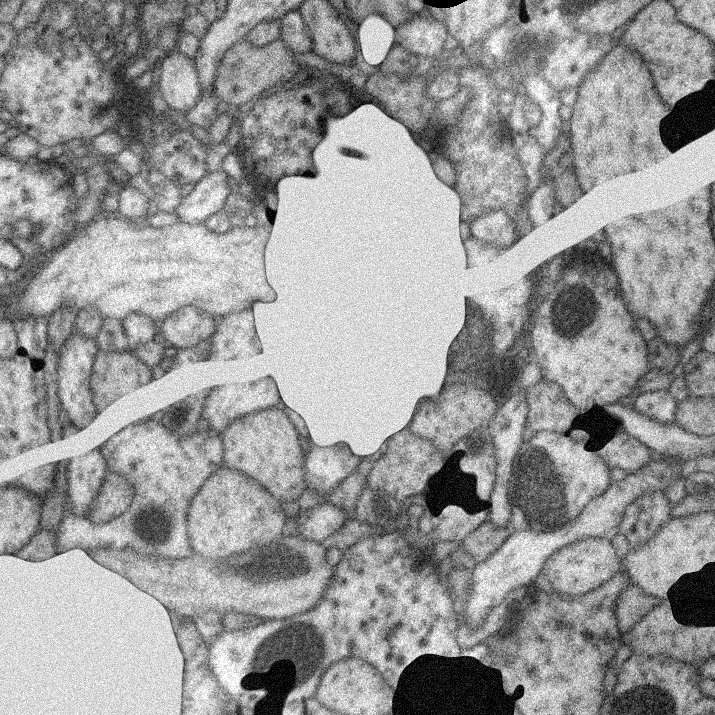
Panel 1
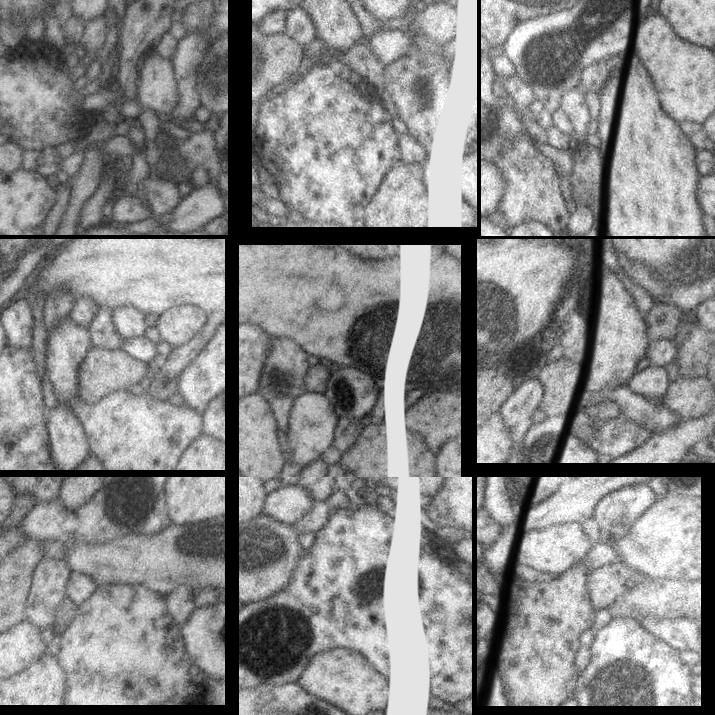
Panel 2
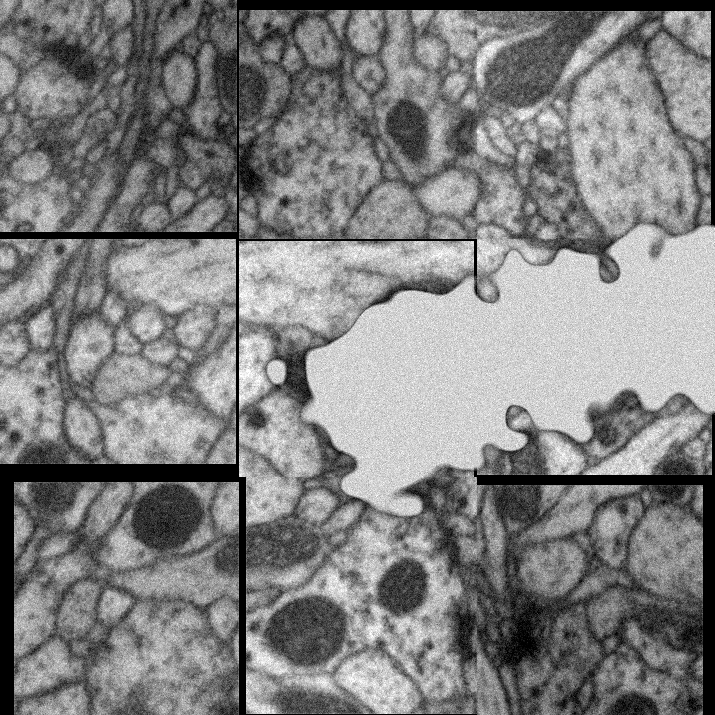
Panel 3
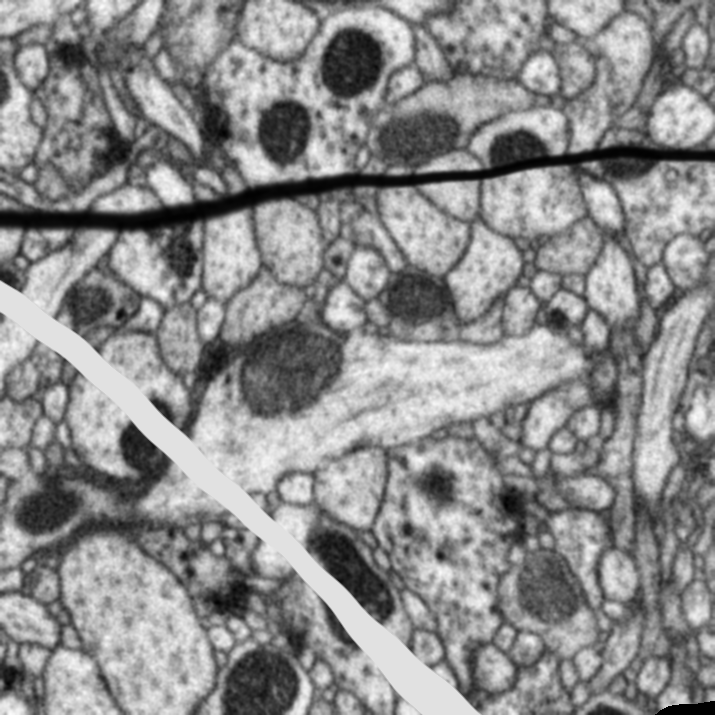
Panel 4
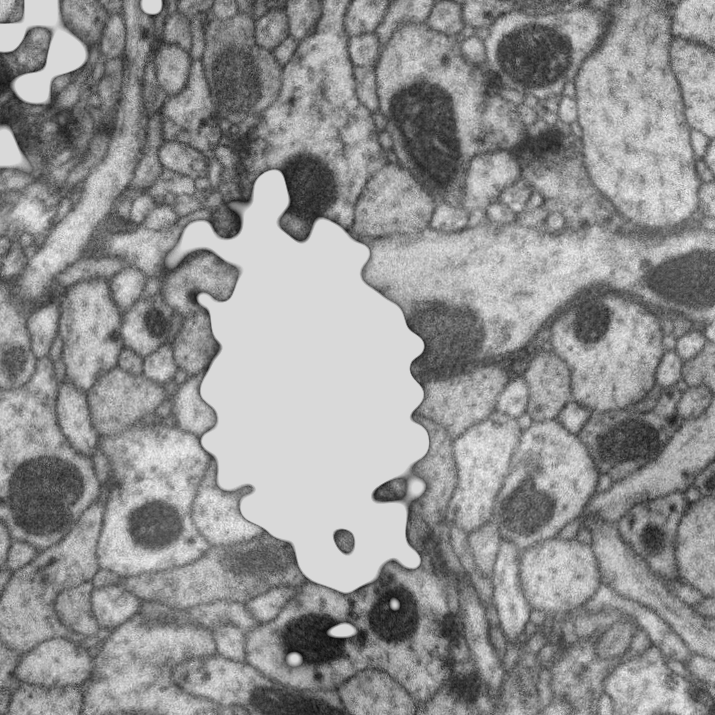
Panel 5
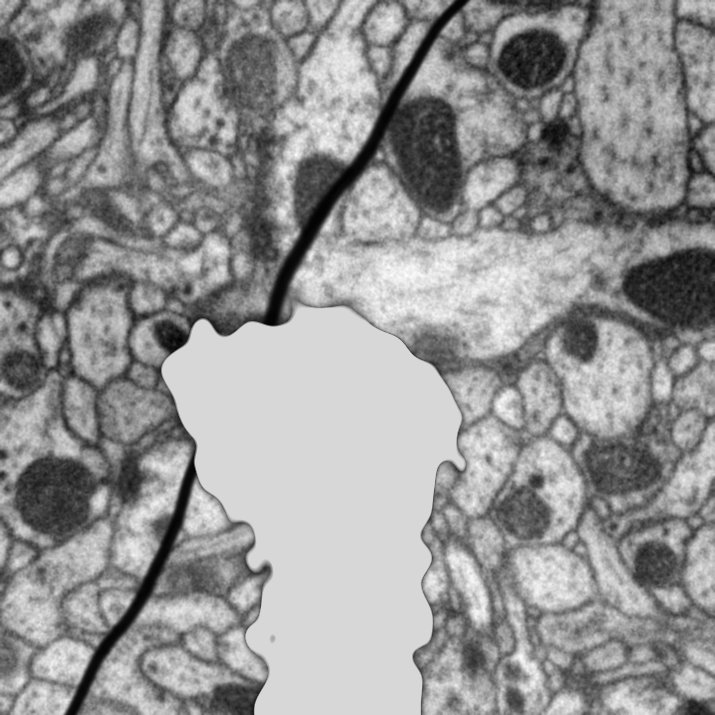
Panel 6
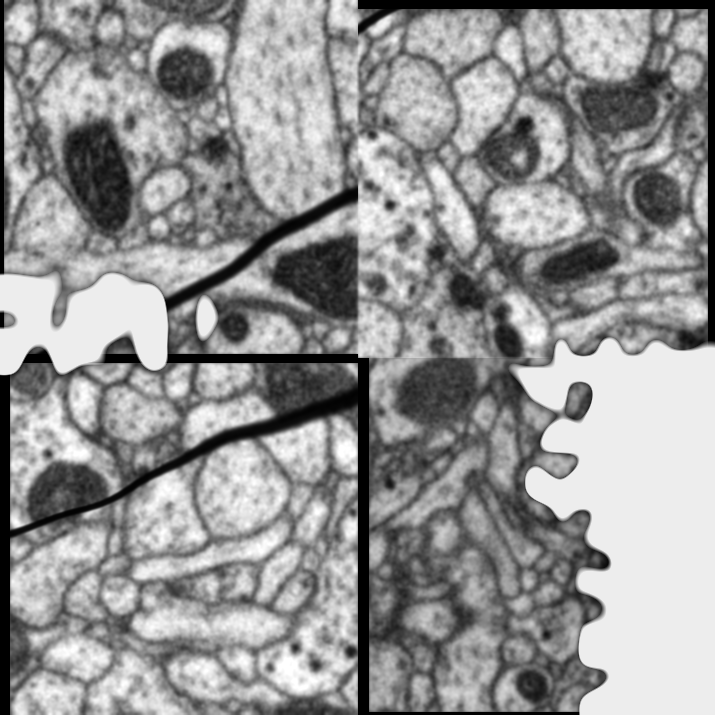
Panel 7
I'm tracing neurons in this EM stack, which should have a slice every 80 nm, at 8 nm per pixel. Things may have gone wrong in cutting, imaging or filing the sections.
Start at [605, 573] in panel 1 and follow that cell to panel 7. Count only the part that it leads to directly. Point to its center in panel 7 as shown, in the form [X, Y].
[525, 216]

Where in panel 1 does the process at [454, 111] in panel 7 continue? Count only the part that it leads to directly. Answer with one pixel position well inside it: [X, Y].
[411, 472]

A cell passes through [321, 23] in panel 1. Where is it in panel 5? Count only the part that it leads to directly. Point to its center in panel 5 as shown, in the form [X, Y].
[303, 10]

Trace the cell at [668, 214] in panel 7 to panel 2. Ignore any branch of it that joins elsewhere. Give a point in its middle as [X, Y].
[617, 511]

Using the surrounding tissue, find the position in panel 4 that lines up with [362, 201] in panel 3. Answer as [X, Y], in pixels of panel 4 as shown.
[384, 497]

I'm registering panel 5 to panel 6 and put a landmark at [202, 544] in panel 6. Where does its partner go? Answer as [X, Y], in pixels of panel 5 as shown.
[228, 551]

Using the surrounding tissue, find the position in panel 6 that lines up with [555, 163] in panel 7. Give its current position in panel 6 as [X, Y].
[562, 527]

